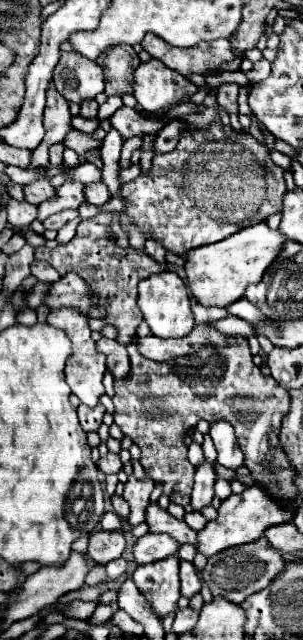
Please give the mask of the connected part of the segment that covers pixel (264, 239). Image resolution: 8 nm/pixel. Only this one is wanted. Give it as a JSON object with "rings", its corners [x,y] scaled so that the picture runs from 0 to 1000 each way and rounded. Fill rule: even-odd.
{"rings":[[[878,345],[799,355],[772,367],[640,389],[614,395],[614,430],[634,461],[680,480],[752,480],[759,473],[805,464],[805,455],[832,442],[858,442],[871,423],[924,398],[944,370],[924,361],[898,361]]]}

